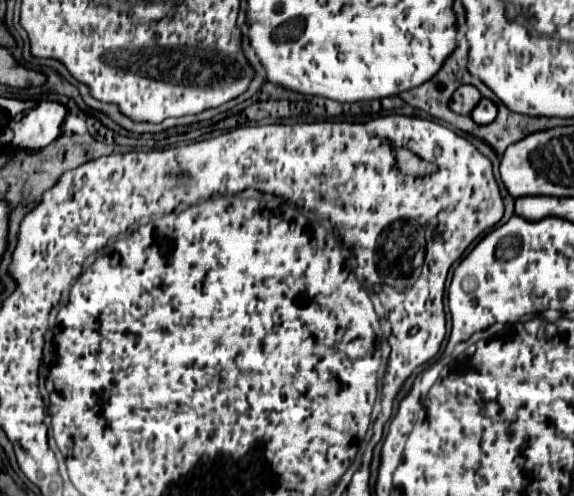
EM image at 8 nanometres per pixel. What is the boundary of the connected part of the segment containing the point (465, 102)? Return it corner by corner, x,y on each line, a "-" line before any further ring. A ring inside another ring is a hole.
461,85
453,93
449,107
459,115
469,115
475,109
479,99
481,99
481,93
479,93
479,89
475,85

